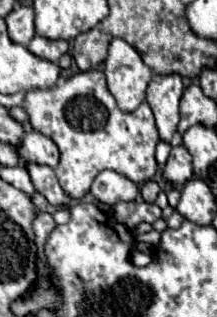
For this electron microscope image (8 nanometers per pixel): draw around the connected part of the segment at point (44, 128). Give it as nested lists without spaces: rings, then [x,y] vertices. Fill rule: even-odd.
[[[97,69],[77,73],[53,89],[27,91],[23,109],[29,113],[33,129],[57,143],[61,161],[55,173],[59,185],[73,199],[81,199],[91,189],[97,173],[105,169],[117,171],[133,183],[145,183],[157,171],[155,147],[161,139],[149,103],[143,101],[131,113],[121,111],[107,89],[105,75]]]

